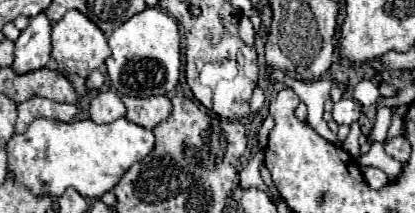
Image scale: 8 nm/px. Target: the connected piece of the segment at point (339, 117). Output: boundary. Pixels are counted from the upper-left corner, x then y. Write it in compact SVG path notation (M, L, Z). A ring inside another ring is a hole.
M340 99L338 103L334 103L332 107L332 117L338 125L350 125L354 121L358 121L360 117L360 105L354 99Z

